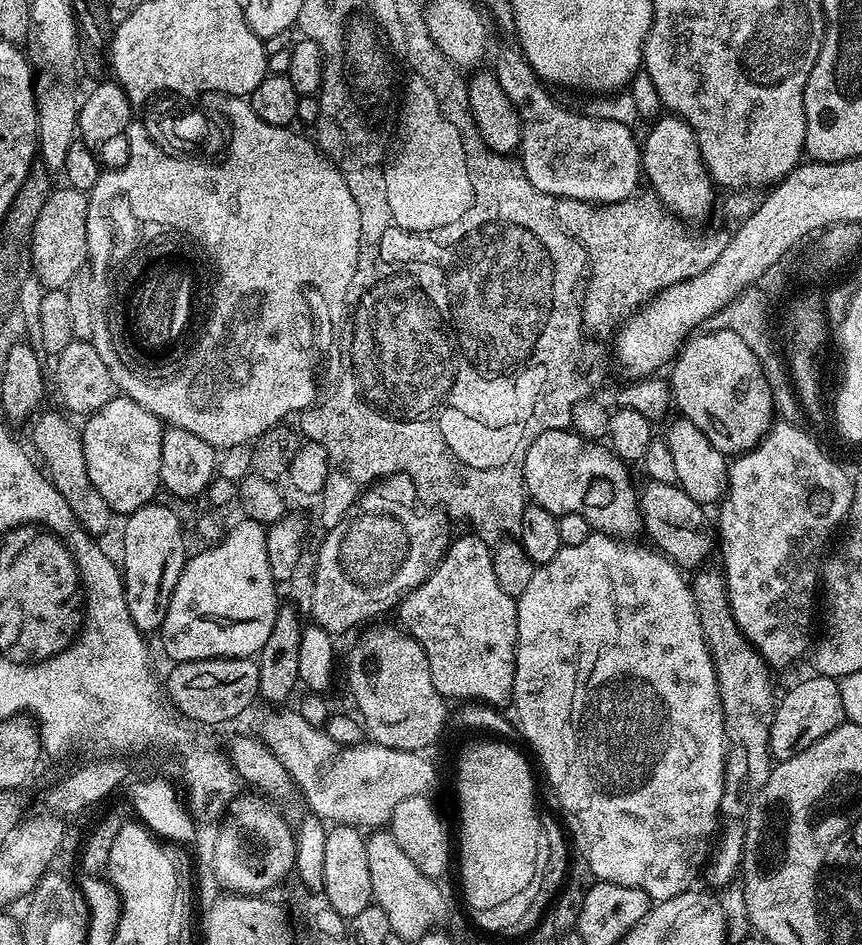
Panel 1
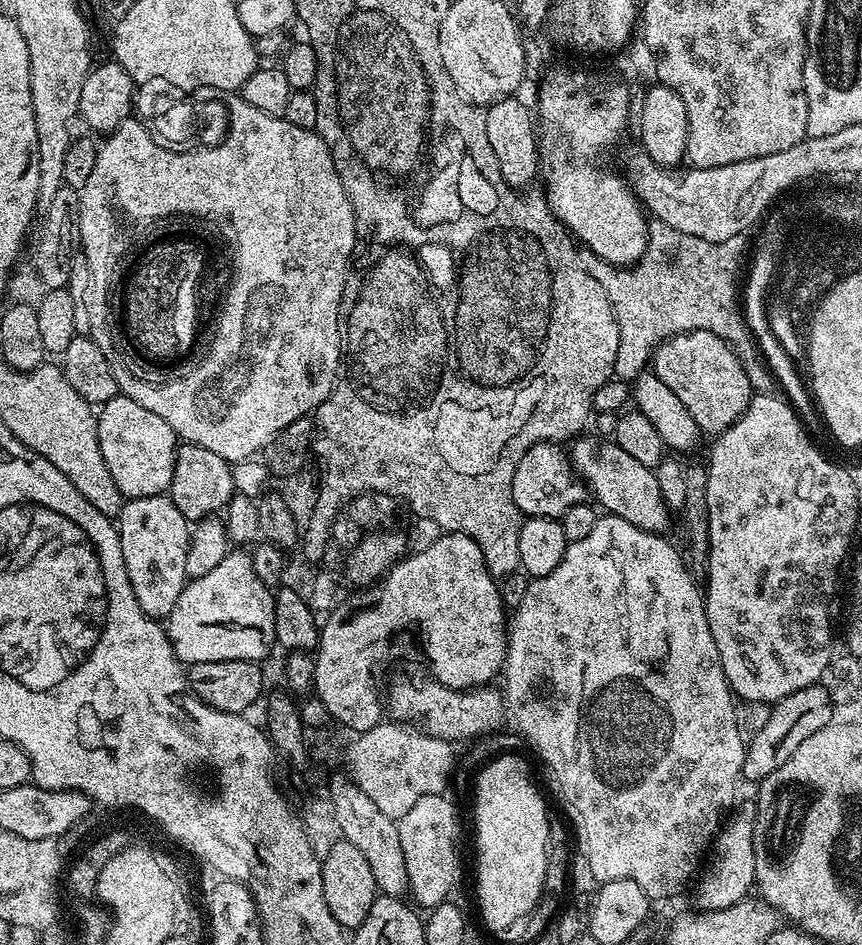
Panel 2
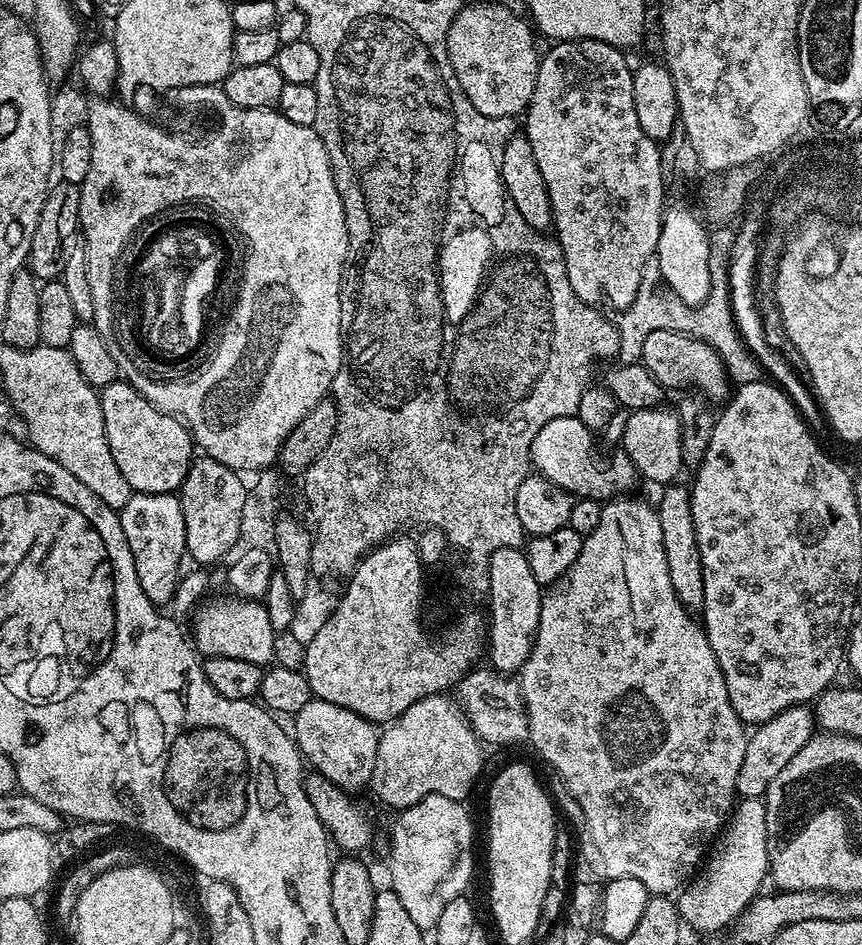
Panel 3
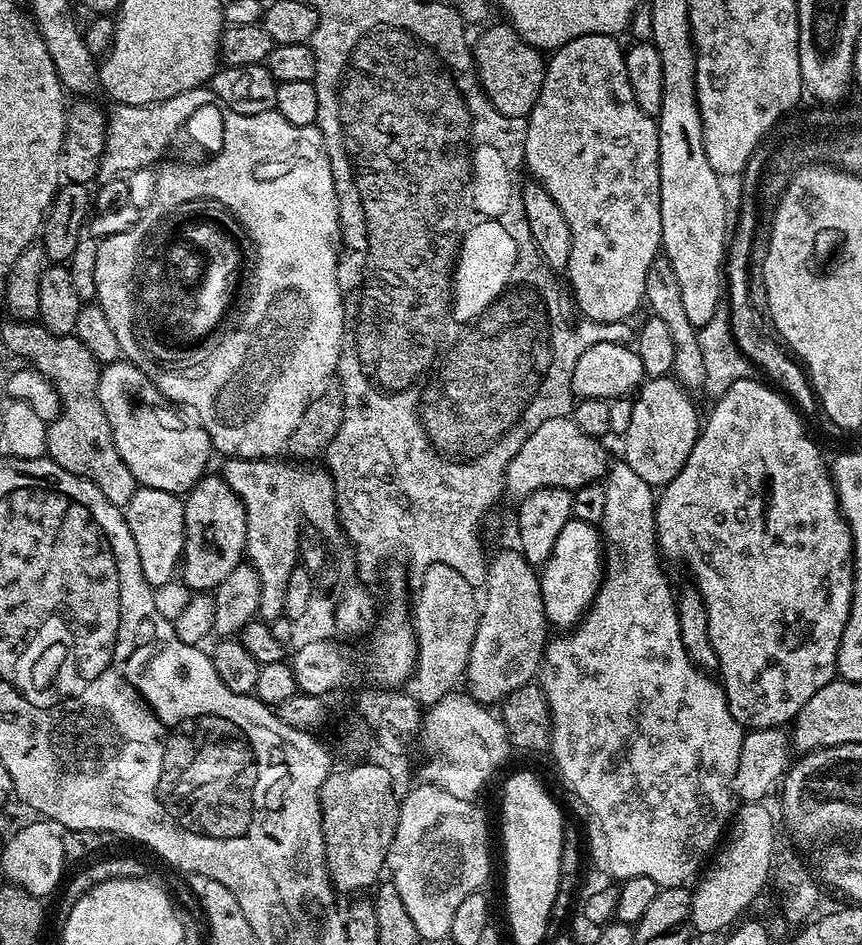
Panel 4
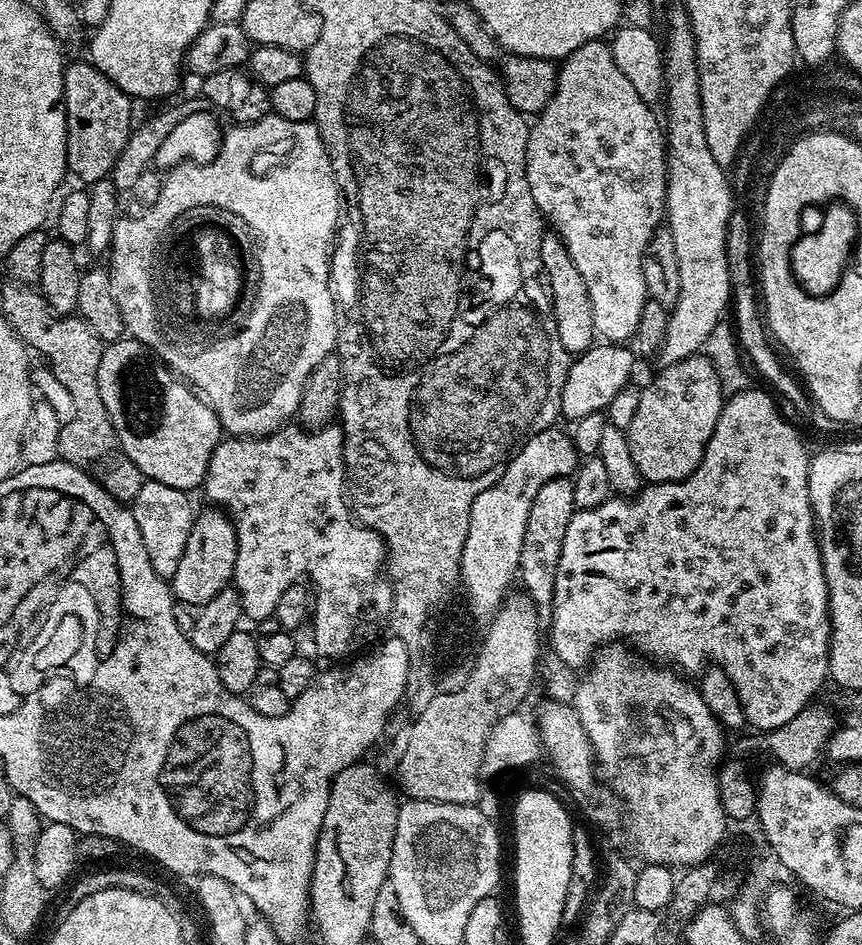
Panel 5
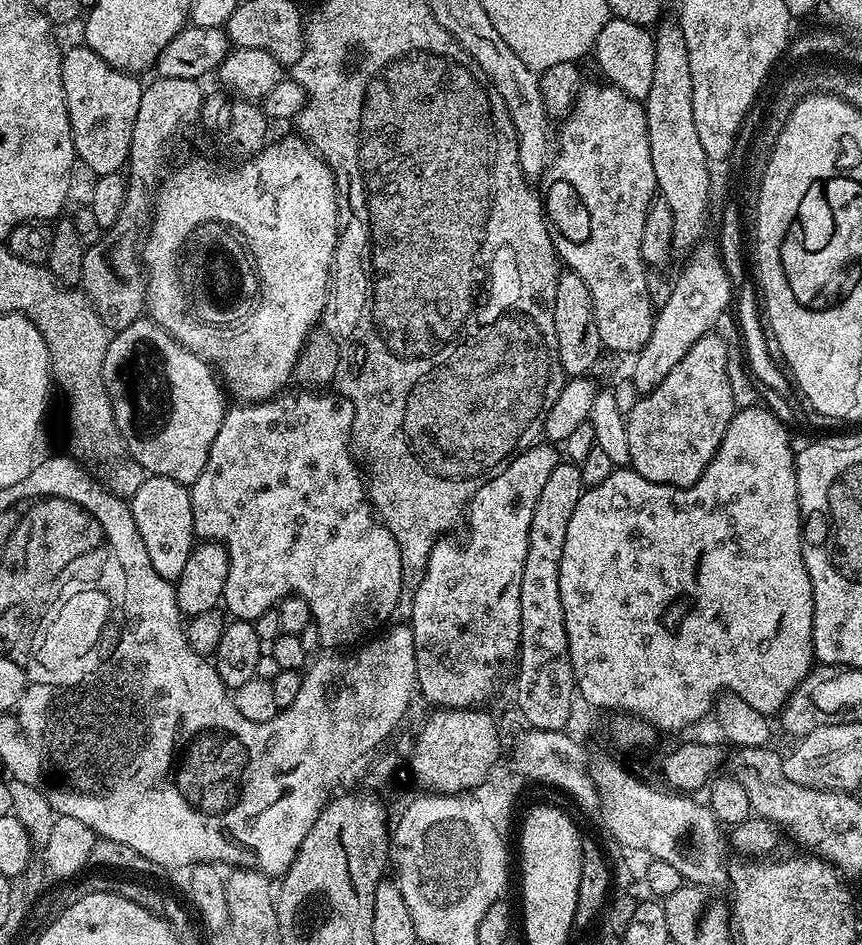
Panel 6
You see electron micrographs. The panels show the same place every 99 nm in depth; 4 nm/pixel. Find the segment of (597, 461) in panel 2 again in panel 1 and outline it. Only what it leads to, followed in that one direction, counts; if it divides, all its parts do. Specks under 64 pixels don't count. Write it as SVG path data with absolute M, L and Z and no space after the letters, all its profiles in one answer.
M648 480L645 488L638 492L640 518L643 531L649 536L659 551L681 569L695 569L708 555L714 552L714 536L708 533L708 524L704 521L705 509L690 494L686 494L676 484L663 484L657 480Z

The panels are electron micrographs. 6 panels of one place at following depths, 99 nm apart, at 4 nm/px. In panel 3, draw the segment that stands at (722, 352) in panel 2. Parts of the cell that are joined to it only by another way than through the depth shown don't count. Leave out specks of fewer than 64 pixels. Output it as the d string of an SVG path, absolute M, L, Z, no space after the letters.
M654 330L642 344L640 362L661 387L678 388L686 384L692 384L699 393L702 393L709 401L725 401L732 390L728 371L722 362L720 355L708 343L694 339L682 332L668 330Z

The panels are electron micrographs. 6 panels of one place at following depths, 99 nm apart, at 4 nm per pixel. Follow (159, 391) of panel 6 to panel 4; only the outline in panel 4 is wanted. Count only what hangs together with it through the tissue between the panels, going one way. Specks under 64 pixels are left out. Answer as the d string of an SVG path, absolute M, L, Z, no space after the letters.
M123 358L103 365L98 398L110 422L114 446L139 487L186 494L209 471L208 459L214 449L206 430L191 419L183 420L138 366Z

